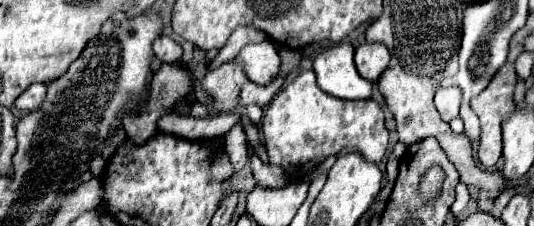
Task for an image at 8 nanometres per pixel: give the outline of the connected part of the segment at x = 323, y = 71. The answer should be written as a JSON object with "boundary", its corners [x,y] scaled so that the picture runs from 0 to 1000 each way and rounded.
{"boundary":[[[635,190],[605,226],[586,279],[597,385],[635,438],[691,438],[699,367],[684,358],[661,288],[661,208]]]}

